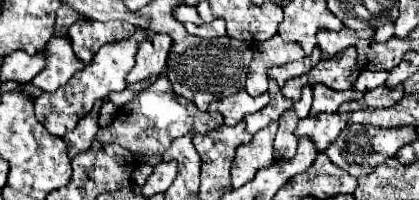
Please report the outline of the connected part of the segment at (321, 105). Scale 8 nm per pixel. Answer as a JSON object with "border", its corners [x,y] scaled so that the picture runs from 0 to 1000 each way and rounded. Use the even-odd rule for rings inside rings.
{"border":[[[747,425],[747,535],[742,535],[742,585],[757,585],[761,565],[800,565],[804,535],[823,505],[862,495],[866,465],[852,465],[847,445],[833,455],[795,455],[776,425]]]}

